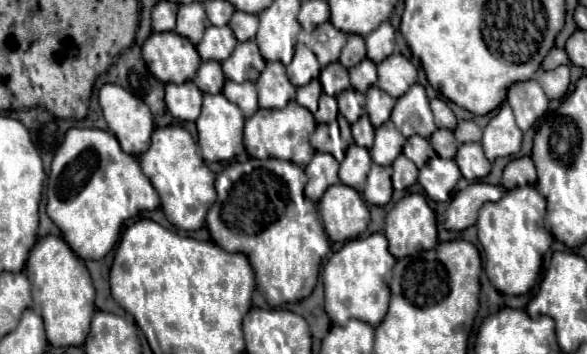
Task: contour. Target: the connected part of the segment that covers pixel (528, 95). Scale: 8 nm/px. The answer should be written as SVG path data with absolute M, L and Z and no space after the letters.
M529 79L529 81L519 81L519 83L511 85L507 103L511 105L511 109L515 113L519 129L527 131L547 111L549 99L543 93L541 85L533 79Z

